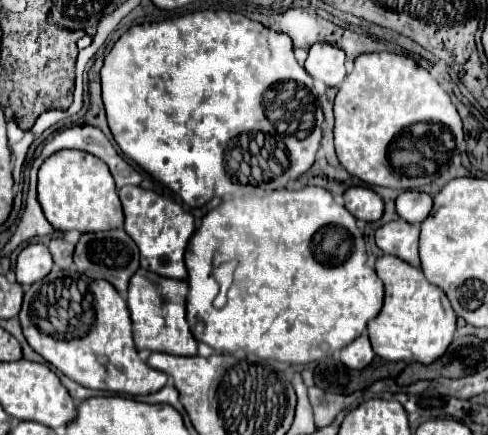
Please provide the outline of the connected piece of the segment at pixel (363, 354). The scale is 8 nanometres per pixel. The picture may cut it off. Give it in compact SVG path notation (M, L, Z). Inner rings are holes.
M365 331L347 347L341 349L341 363L349 369L363 369L371 363L371 359L373 359L373 349Z

